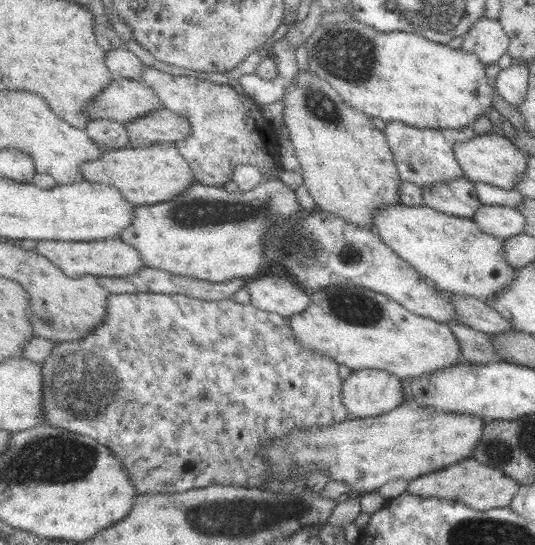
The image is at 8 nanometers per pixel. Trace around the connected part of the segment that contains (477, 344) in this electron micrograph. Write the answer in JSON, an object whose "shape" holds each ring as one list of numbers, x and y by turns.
{"shape":[[448,322,448,327,452,327,453,332,461,342,465,364,486,364,488,361,497,361,498,355,493,350,490,333,482,333,477,329,472,329,467,325,458,322]]}

